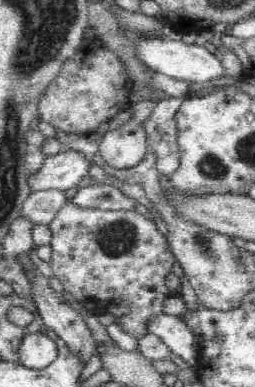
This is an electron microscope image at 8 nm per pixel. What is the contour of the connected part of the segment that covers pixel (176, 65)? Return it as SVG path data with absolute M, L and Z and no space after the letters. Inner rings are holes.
M152 39L146 41L136 40L136 49L139 52L139 59L150 66L154 71L161 72L175 78L176 80L185 80L186 82L212 82L220 80L222 76L226 77L228 70L220 61L215 53L209 52L201 42L196 44L184 43L181 40Z

